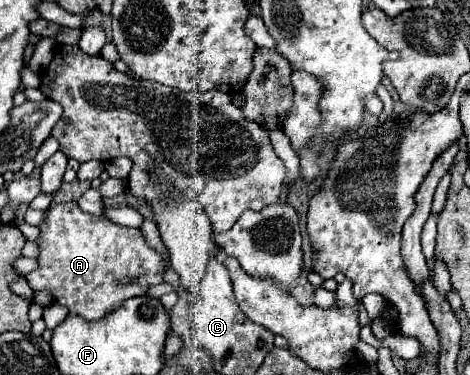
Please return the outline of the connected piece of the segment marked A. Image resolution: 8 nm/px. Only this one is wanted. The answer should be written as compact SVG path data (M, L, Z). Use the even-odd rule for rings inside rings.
M78 203L48 207L38 229L38 269L28 273L26 281L36 291L46 289L52 301L64 305L70 315L80 315L88 321L100 319L126 299L146 295L152 285L162 283L166 263L148 245L140 229L122 227L106 217L86 213Z

